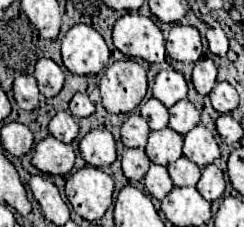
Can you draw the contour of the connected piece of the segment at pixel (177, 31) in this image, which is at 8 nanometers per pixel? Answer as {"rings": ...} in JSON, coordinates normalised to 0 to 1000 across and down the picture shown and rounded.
{"rings":[[[717,106],[684,150],[684,238],[725,273],[807,273],[824,256],[824,159],[791,115]]]}

